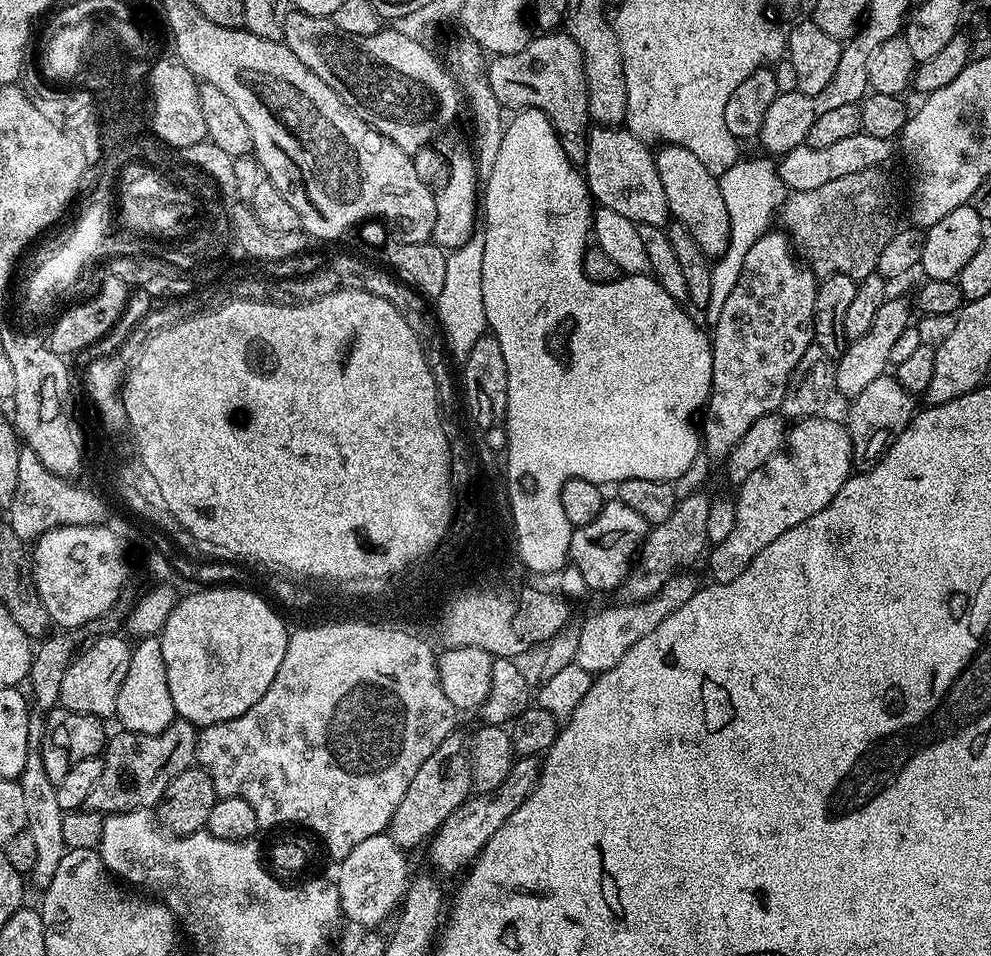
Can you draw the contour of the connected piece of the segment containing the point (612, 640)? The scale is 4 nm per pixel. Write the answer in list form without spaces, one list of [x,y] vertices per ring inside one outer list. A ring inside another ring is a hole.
[[[685,570],[679,576],[672,576],[666,582],[666,586],[662,586],[662,590],[657,596],[650,600],[643,600],[640,604],[616,602],[613,608],[604,608],[601,612],[594,613],[578,629],[575,667],[580,667],[584,672],[599,674],[618,666],[618,662],[622,662],[626,650],[630,650],[630,646],[634,646],[634,642],[642,642],[642,638],[646,638],[646,634],[650,634],[657,626],[662,626],[665,618],[674,614],[674,610],[678,610],[678,606],[686,606],[686,602],[690,602],[690,598],[694,598],[698,581],[691,576],[692,574],[691,571]]]

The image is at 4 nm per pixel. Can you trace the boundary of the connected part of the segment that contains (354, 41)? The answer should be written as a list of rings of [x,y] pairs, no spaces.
[[[297,10],[289,11],[284,26],[283,43],[287,44],[298,62],[314,70],[314,74],[318,74],[318,78],[322,78],[322,82],[326,82],[326,86],[330,86],[330,90],[334,90],[334,94],[338,94],[338,98],[346,102],[350,111],[358,114],[362,122],[390,138],[390,142],[394,142],[394,146],[398,146],[403,152],[415,154],[420,149],[429,147],[439,132],[446,131],[455,122],[460,104],[462,108],[461,85],[447,67],[444,69],[440,65],[439,58],[428,49],[427,43],[406,38],[406,34],[391,30],[382,30],[369,36],[346,34],[338,30],[336,23],[329,17]]]

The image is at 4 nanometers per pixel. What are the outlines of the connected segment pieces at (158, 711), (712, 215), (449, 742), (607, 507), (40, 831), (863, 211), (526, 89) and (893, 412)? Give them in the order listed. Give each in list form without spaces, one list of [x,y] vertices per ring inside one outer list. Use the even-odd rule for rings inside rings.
[[[159,635],[146,636],[135,641],[132,657],[130,658],[130,667],[126,669],[126,679],[122,682],[122,690],[118,690],[118,702],[116,703],[115,723],[120,723],[119,727],[126,732],[137,732],[138,734],[158,734],[164,732],[166,726],[170,726],[177,720],[176,711],[174,710],[174,702],[170,698],[170,686],[166,683],[166,661],[162,659],[162,646],[160,645]]]
[[[664,144],[654,152],[658,166],[658,178],[662,178],[662,190],[666,190],[666,202],[671,219],[675,223],[686,226],[694,242],[709,258],[719,258],[730,242],[730,214],[726,211],[726,202],[722,199],[725,189],[721,181],[702,162],[698,162],[695,154],[690,154],[677,144]]]
[[[460,734],[447,736],[442,746],[438,746],[438,750],[434,750],[434,754],[430,754],[430,758],[422,762],[422,766],[418,766],[418,774],[414,774],[410,790],[402,794],[402,802],[398,802],[398,810],[394,810],[387,826],[388,835],[398,847],[405,850],[418,847],[423,840],[424,843],[431,841],[442,822],[446,822],[446,818],[450,818],[450,814],[454,814],[454,810],[464,804],[473,788],[472,766],[466,751],[466,740]]]
[[[609,499],[602,506],[598,518],[594,522],[586,522],[586,526],[575,529],[568,539],[568,558],[571,567],[577,568],[586,578],[586,586],[593,592],[615,593],[628,577],[630,565],[639,553],[644,539],[647,538],[650,526],[622,501]]]
[[[38,714],[31,715],[28,719],[26,766],[23,767],[23,774],[18,778],[22,786],[22,795],[25,797],[26,831],[34,839],[38,855],[30,878],[33,878],[35,884],[42,890],[47,888],[50,878],[54,876],[54,872],[58,868],[58,862],[61,861],[66,851],[62,842],[64,813],[58,806],[56,787],[46,777],[46,770],[42,764],[41,746],[44,741],[44,721],[45,719]]]
[[[880,168],[858,170],[846,178],[834,178],[818,190],[792,192],[782,205],[783,231],[799,259],[817,277],[846,274],[854,281],[865,280],[876,272],[878,254],[886,250],[894,231],[888,213],[888,180]]]
[[[567,31],[547,32],[529,39],[528,45],[518,54],[497,56],[488,64],[488,81],[490,90],[494,90],[494,98],[508,110],[523,110],[533,108],[546,114],[560,135],[562,150],[566,150],[566,158],[570,158],[573,166],[583,166],[586,162],[588,149],[588,134],[590,131],[590,117],[588,115],[588,91],[586,90],[586,74],[584,73],[584,59],[582,50],[574,38],[570,38]]]
[[[892,374],[874,378],[874,382],[870,382],[862,394],[851,397],[846,427],[852,443],[852,462],[857,469],[863,470],[877,464],[898,434],[906,430],[918,408],[918,404],[912,400],[915,400],[913,393],[907,392]]]

